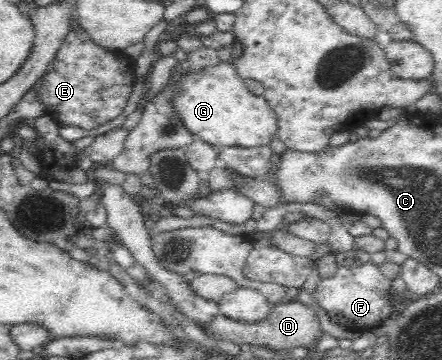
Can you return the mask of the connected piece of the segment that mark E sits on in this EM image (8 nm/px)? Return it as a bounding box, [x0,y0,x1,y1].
[36,28,135,131]

